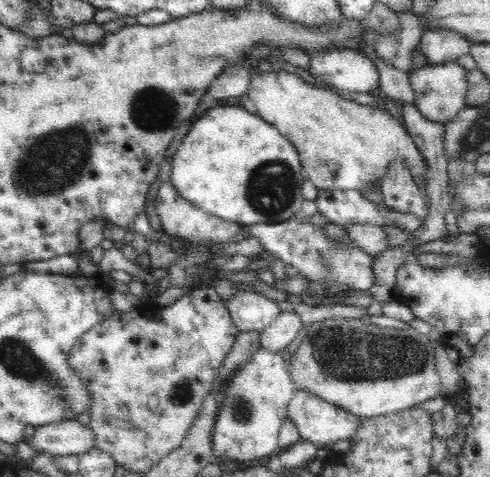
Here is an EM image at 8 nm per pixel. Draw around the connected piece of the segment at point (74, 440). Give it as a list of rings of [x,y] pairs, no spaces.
[[[75,418],[36,427],[26,444],[52,457],[80,455],[95,448],[92,428],[80,425]]]

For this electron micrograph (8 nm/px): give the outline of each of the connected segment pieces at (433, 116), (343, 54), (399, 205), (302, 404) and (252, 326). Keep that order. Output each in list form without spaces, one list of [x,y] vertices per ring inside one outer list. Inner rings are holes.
[[[452,60],[420,67],[409,73],[410,88],[416,97],[414,105],[425,119],[444,124],[446,121],[452,120],[464,107],[467,107],[468,83],[466,83],[465,70],[456,60]]]
[[[354,49],[315,52],[309,58],[307,71],[317,80],[341,91],[370,93],[380,84],[372,59]]]
[[[401,160],[390,164],[379,190],[383,196],[383,204],[391,211],[413,214],[420,219],[428,214],[428,206]]]
[[[295,390],[293,392],[293,397],[287,406],[287,417],[294,422],[301,438],[318,447],[318,449],[324,449],[327,446],[343,447],[354,437],[354,434],[357,434],[360,427],[357,416],[329,402],[324,402],[307,390]]]
[[[238,291],[224,300],[224,304],[239,331],[261,333],[282,313],[274,300],[256,291]]]

